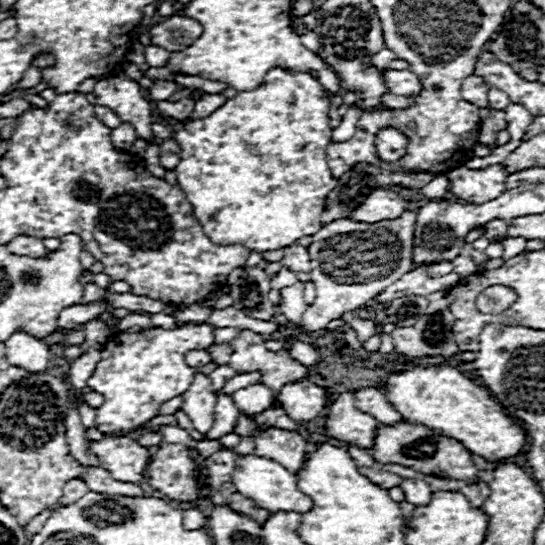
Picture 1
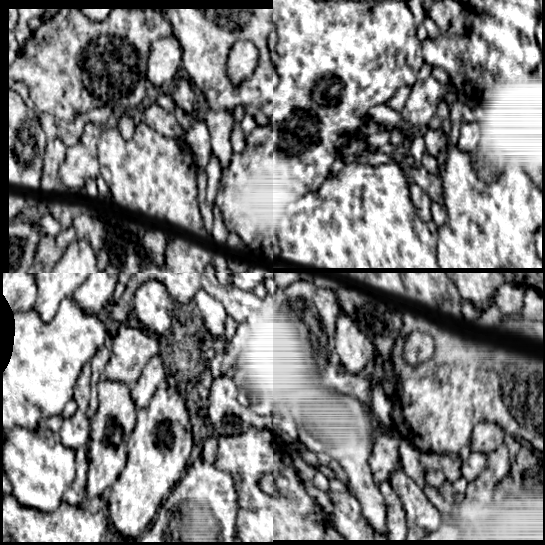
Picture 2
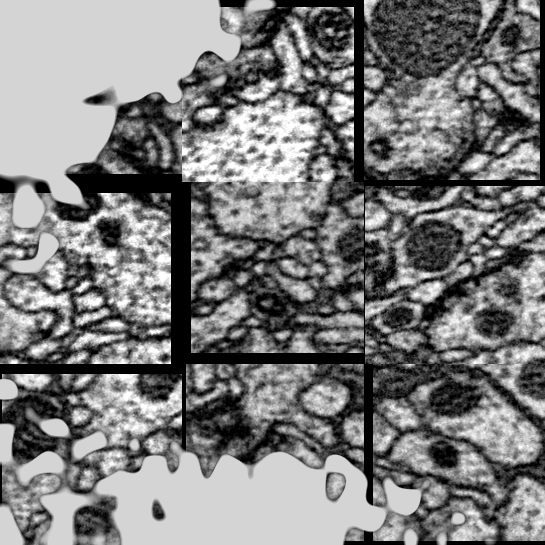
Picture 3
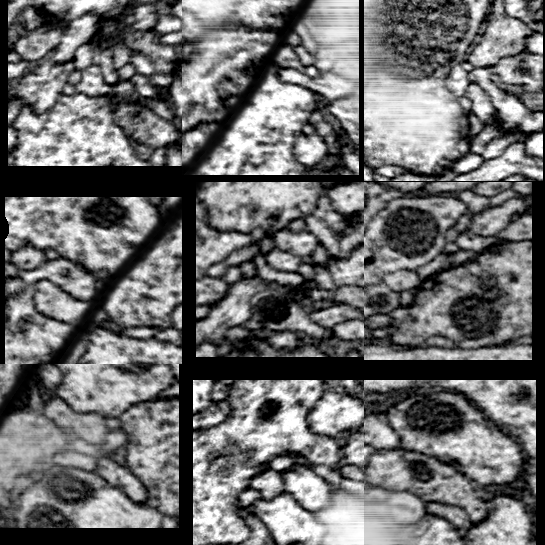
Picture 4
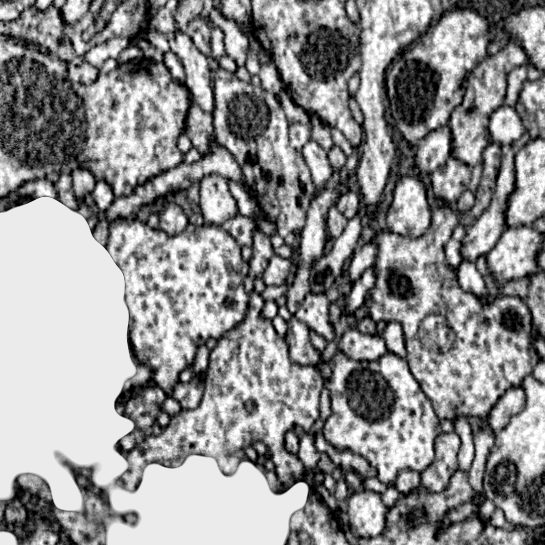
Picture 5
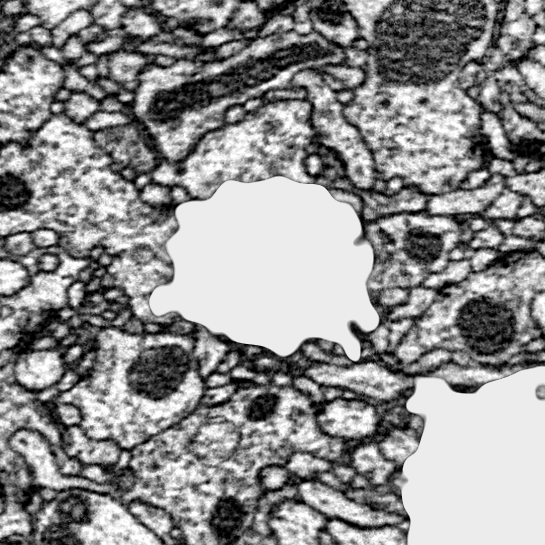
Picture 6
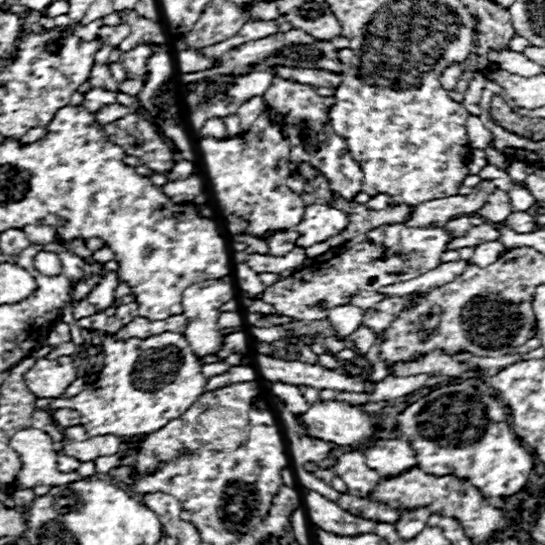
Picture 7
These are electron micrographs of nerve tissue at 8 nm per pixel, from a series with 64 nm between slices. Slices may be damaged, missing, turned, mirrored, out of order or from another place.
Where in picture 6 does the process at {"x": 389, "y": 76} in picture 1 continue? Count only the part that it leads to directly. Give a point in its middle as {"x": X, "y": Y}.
{"x": 351, "y": 77}

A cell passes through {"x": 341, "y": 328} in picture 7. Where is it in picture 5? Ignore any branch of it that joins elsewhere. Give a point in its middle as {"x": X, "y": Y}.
{"x": 320, "y": 168}

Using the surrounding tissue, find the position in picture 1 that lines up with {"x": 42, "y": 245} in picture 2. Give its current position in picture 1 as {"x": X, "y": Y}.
{"x": 238, "y": 518}

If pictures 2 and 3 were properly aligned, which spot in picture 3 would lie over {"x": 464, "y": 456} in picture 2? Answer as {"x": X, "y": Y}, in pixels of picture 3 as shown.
{"x": 481, "y": 106}

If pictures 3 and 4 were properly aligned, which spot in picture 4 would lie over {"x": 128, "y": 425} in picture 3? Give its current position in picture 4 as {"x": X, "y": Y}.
{"x": 109, "y": 391}

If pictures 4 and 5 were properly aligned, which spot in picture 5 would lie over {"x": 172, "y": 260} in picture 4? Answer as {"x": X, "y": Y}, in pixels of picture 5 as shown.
{"x": 251, "y": 358}

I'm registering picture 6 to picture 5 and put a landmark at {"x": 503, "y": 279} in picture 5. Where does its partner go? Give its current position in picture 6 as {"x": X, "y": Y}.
{"x": 267, "y": 507}

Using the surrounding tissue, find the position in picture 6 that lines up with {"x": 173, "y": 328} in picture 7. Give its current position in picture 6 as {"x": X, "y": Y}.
{"x": 175, "y": 331}

